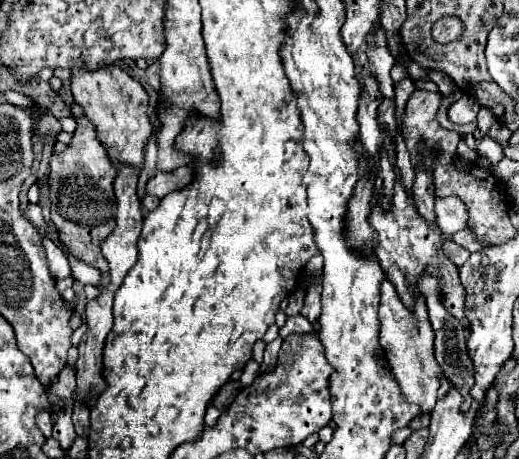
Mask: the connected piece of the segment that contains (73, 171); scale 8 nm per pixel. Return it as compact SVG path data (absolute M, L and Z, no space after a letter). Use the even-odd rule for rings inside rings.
M80 118L68 150L50 158L50 220L70 252L86 264L96 266L100 272L108 272L108 262L100 250L100 244L116 226L116 196L112 190L114 178L116 168L112 166L106 148L98 142L92 122Z

